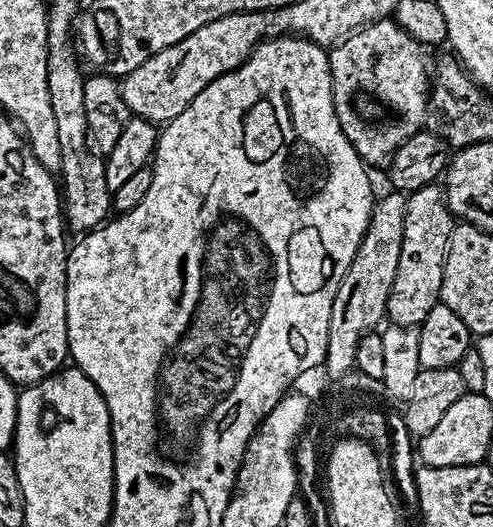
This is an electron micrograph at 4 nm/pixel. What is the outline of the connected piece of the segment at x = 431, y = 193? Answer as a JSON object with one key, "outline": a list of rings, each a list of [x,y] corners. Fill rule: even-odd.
{"outline":[[[440,185],[424,186],[406,197],[403,248],[399,251],[399,268],[395,268],[395,284],[391,284],[391,296],[387,296],[385,309],[392,325],[420,327],[427,312],[439,304],[443,264],[454,225],[453,213],[445,203],[445,192]]]}

